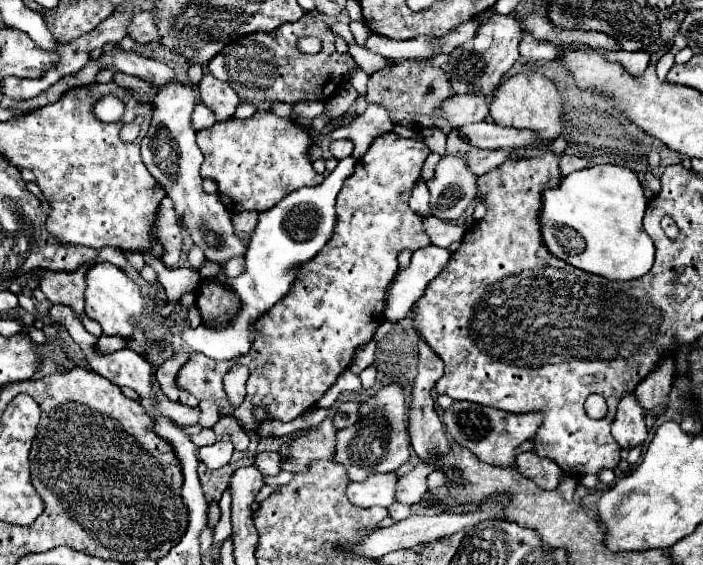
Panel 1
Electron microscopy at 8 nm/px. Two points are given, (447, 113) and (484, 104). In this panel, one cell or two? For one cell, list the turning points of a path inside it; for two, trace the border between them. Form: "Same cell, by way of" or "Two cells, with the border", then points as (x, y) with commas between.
Same cell, by way of (469, 104)

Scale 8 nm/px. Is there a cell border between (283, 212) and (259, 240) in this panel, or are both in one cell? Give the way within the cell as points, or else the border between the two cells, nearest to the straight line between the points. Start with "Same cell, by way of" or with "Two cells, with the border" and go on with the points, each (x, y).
Same cell, by way of (274, 224)

